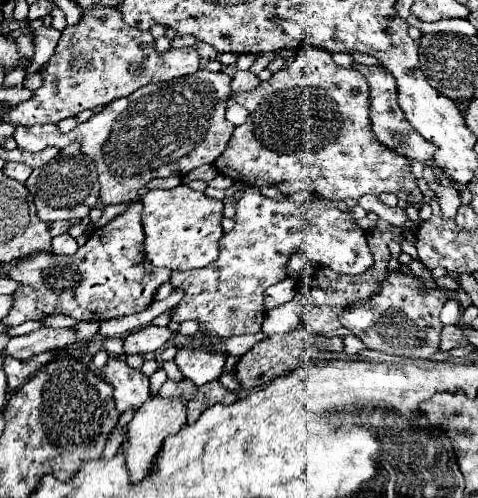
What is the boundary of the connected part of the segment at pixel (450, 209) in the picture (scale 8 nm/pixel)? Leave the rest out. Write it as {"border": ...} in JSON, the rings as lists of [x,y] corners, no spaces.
{"border":[[[425,168],[425,174],[423,178],[427,180],[429,188],[433,190],[435,196],[439,198],[439,206],[441,206],[441,212],[445,218],[449,220],[455,220],[455,214],[457,214],[457,208],[461,206],[461,199],[459,192],[453,187],[444,187],[437,182],[437,174],[433,168]]]}

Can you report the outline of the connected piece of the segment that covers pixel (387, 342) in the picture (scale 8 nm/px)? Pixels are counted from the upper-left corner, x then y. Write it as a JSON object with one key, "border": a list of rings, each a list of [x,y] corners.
{"border":[[[389,272],[381,292],[375,294],[371,302],[357,302],[343,310],[341,324],[353,330],[371,350],[409,358],[431,358],[439,350],[439,334],[443,328],[439,312],[445,302],[447,294],[439,288],[427,288],[415,276],[403,272]]]}

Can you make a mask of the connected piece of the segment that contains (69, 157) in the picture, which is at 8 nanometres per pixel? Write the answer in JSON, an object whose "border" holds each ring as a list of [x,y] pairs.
{"border":[[[73,142],[67,148],[63,148],[51,162],[33,170],[25,186],[33,194],[37,216],[43,222],[69,220],[69,218],[83,220],[89,216],[89,210],[95,208],[99,200],[99,182],[91,166],[95,166],[95,162],[87,154],[81,152],[79,142]]]}

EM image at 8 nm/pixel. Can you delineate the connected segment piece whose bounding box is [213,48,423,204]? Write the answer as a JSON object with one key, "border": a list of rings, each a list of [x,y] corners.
{"border":[[[301,50],[293,64],[279,70],[267,82],[259,82],[255,90],[233,94],[237,104],[243,104],[249,112],[247,122],[237,126],[227,150],[215,160],[215,170],[245,182],[247,186],[275,186],[285,180],[319,180],[323,178],[323,196],[331,200],[361,198],[365,194],[379,196],[381,192],[395,194],[409,204],[419,204],[423,194],[417,186],[417,178],[411,172],[411,160],[379,146],[371,134],[369,122],[369,86],[367,80],[355,70],[341,68],[333,62],[327,50]]]}

